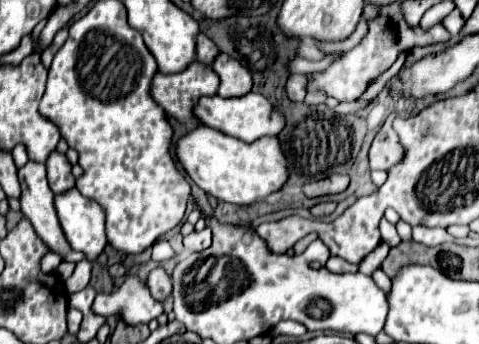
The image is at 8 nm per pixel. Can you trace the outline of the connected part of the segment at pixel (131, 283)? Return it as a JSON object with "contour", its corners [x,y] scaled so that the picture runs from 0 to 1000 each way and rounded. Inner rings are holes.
{"contour":[[[263,791],[259,820],[234,849],[205,849],[196,907],[209,919],[246,913],[271,948],[309,942],[338,913],[338,884],[317,866],[313,843],[280,791]]]}

